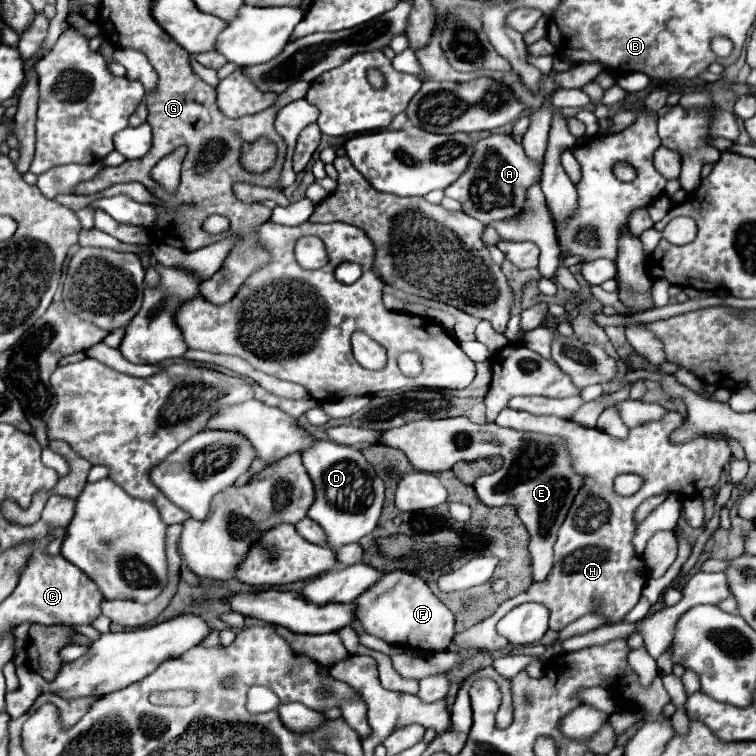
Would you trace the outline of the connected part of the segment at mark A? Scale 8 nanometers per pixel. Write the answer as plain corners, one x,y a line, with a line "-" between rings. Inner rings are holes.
492,134
476,142
476,150
468,170
452,186
448,186
444,194
458,200
462,204
462,212
488,226
496,220
516,218
524,208
526,190
532,184
540,182
540,178
542,164
528,158
522,144
506,134

